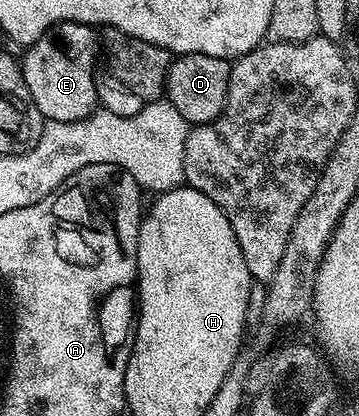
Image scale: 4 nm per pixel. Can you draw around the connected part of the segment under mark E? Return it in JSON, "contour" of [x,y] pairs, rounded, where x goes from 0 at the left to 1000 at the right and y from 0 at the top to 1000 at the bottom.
{"contour":[[[173,55],[156,60],[153,67],[123,79],[117,91],[106,91],[92,106],[75,108],[70,135],[61,135],[61,161],[67,166],[67,195],[72,197],[72,216],[84,216],[84,236],[95,236],[95,255],[106,255],[106,264],[123,276],[125,291],[142,293],[159,288],[162,293],[206,293],[226,288],[242,279],[253,279],[259,269],[270,267],[273,250],[267,250],[267,183],[256,175],[256,161],[267,154],[267,87],[253,65],[242,58],[195,58]]]}

